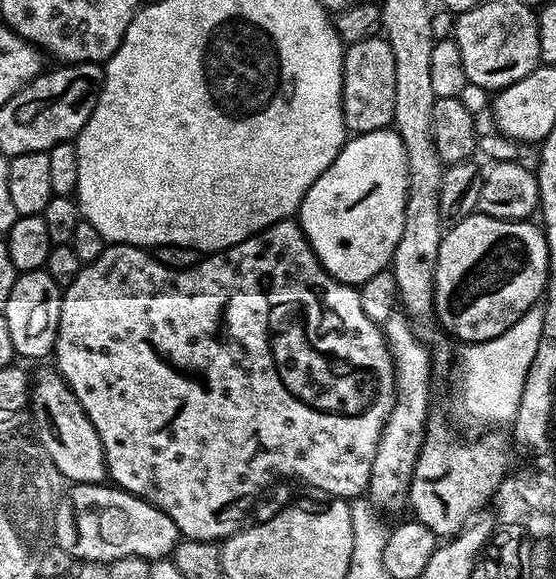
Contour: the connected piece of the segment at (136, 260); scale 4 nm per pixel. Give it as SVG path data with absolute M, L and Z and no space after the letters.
M295 219L279 221L276 225L270 225L268 229L263 229L257 235L253 235L233 247L223 249L220 253L204 256L196 265L188 269L170 269L168 265L161 264L146 248L138 245L108 244L103 254L97 260L84 264L83 268L79 270L77 279L73 279L73 283L63 289L61 319L55 340L53 361L56 361L54 364L57 366L57 371L67 380L67 386L71 388L73 395L77 395L77 399L81 403L85 415L89 415L93 427L97 427L97 435L101 439L107 460L108 478L126 493L137 495L153 507L165 511L165 515L169 515L169 519L173 519L173 523L177 523L180 534L189 541L214 541L216 543L226 541L248 520L248 518L246 519L247 512L251 508L251 512L256 508L257 502L260 500L258 497L267 488L270 490L272 486L279 483L274 483L274 481L279 481L282 477L288 477L291 481L300 481L301 484L308 485L311 489L320 489L321 492L328 493L326 496L331 499L362 498L367 491L369 470L373 467L373 455L377 455L377 439L381 439L381 427L385 427L385 419L389 419L389 411L393 411L393 399L395 398L393 359L389 355L389 347L387 340L383 337L381 326L373 323L373 319L369 319L369 315L365 315L365 311L361 308L359 290L356 286L341 283L327 274L325 267L319 262L315 252L311 250L311 244L307 241L307 236L303 234L303 228Z

